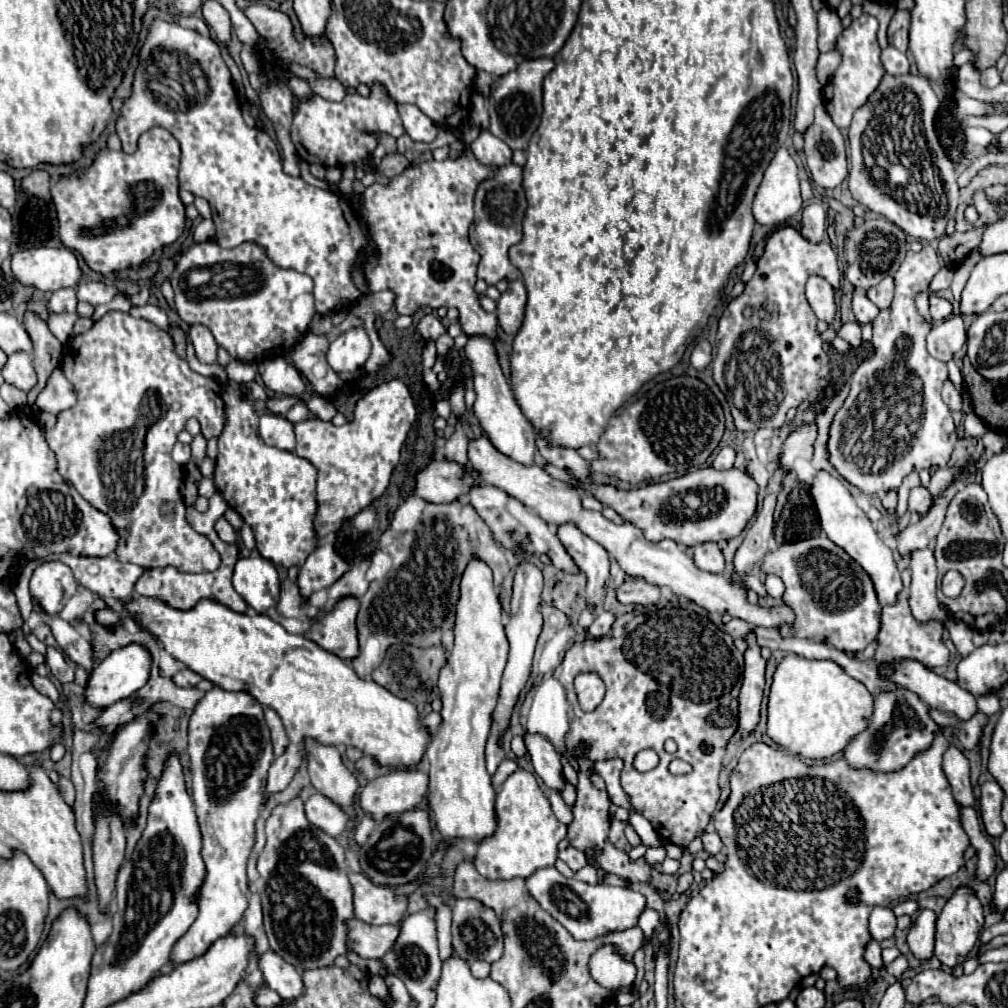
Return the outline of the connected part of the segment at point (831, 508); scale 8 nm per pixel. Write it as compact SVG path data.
M819 472L813 480L811 494L813 494L815 506L817 506L817 512L819 512L819 518L821 518L821 526L825 530L827 538L833 540L839 548L843 548L869 574L879 602L881 604L893 604L895 598L897 598L897 592L903 588L901 574L897 570L893 552L877 536L873 524L869 522L865 512L855 504L851 492L845 488L845 484L841 480L829 476L827 472Z

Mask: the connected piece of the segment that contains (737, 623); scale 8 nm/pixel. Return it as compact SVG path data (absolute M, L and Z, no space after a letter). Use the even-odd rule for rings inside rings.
M731 620L731 624L727 626L727 630L733 634L733 638L745 638L747 632L751 630L751 626L745 620Z

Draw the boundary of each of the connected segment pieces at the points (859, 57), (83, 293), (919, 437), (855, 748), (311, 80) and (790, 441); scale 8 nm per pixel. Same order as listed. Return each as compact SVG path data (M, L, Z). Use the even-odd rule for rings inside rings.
M861 14L861 18L853 20L851 26L845 28L841 36L837 38L835 50L841 54L841 64L837 66L829 84L823 88L823 104L829 116L833 118L835 126L841 128L843 132L849 128L853 112L867 102L867 98L873 94L873 90L879 86L885 74L881 60L879 60L881 48L877 42L877 30L879 30L877 18L869 14Z
M89 280L89 282L81 282L77 286L77 298L83 300L83 302L89 302L93 306L97 304L109 304L117 294L117 288L115 286L107 286L105 282L95 282L95 280Z
M979 226L979 228L971 228L971 230L967 230L967 232L953 232L953 234L945 234L945 236L941 236L939 238L939 244L937 244L937 250L935 248L931 248L931 246L923 246L923 250L921 252L907 252L907 258L905 258L905 262L901 264L901 268L895 272L895 298L893 298L893 304L887 308L887 310L881 310L879 312L879 316L873 320L873 348L875 348L875 354L873 354L873 358L871 360L867 360L867 362L863 362L857 370L855 370L855 374L853 374L853 384L851 384L851 394L849 394L849 398L845 400L845 404L843 404L843 408L839 410L839 414L835 414L835 420L833 420L833 426L831 426L831 438L829 438L829 452L831 452L831 464L837 468L837 472L849 482L849 484L853 484L853 486L857 486L857 488L861 488L863 492L869 492L869 494L873 494L873 492L887 492L887 490L897 490L899 486L901 486L901 480L915 468L915 470L923 470L923 468L931 468L931 466L937 466L937 464L945 464L947 460L949 460L949 456L951 456L951 452L953 452L953 448L955 448L955 444L957 444L957 440L959 440L959 436L957 436L957 430L955 430L955 424L953 424L953 418L951 418L951 410L945 406L945 402L941 400L941 386L943 386L943 380L947 380L947 366L945 366L945 362L941 362L941 360L935 360L929 352L927 352L927 348L925 348L925 338L927 338L927 334L929 334L929 330L931 330L931 324L917 312L917 308L915 308L915 296L917 296L917 292L919 290L925 290L925 288L929 288L929 284L931 284L931 280L933 280L933 276L941 270L941 256L943 256L943 260L945 262L949 262L951 264L951 268L959 268L963 262L965 262L965 258L981 244L981 238L983 238L983 232L985 232L985 226ZM875 394L885 394L883 396L883 402L885 402L885 398L891 398L889 402L893 402L891 406L879 406L879 408L887 408L887 410L893 410L893 412L889 412L889 416L883 420L879 420L879 418L875 418L875 406L873 406L873 396Z
M897 686L885 694L873 694L875 708L869 718L869 726L849 742L845 758L853 768L871 768L881 772L893 772L903 768L919 750L929 748L939 726L929 716L929 706L911 690Z
M291 64L289 66L293 74L297 74L299 78L303 78L317 96L325 98L325 100L333 100L333 102L341 102L345 98L345 86L341 86L335 78L329 78L329 80L323 80L319 76L315 76L309 68L303 68L303 66L297 66L297 64Z
M807 420L797 432L793 432L785 442L783 442L783 452L781 452L781 462L785 468L793 466L795 458L811 458L813 456L813 442L817 436L815 420Z

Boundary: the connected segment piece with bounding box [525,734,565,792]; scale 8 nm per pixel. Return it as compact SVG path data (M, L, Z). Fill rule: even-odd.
M525 734L525 746L531 754L533 768L537 776L543 780L543 784L551 790L561 792L565 786L563 778L563 766L559 760L559 754L553 750L551 742L545 742L539 734Z

